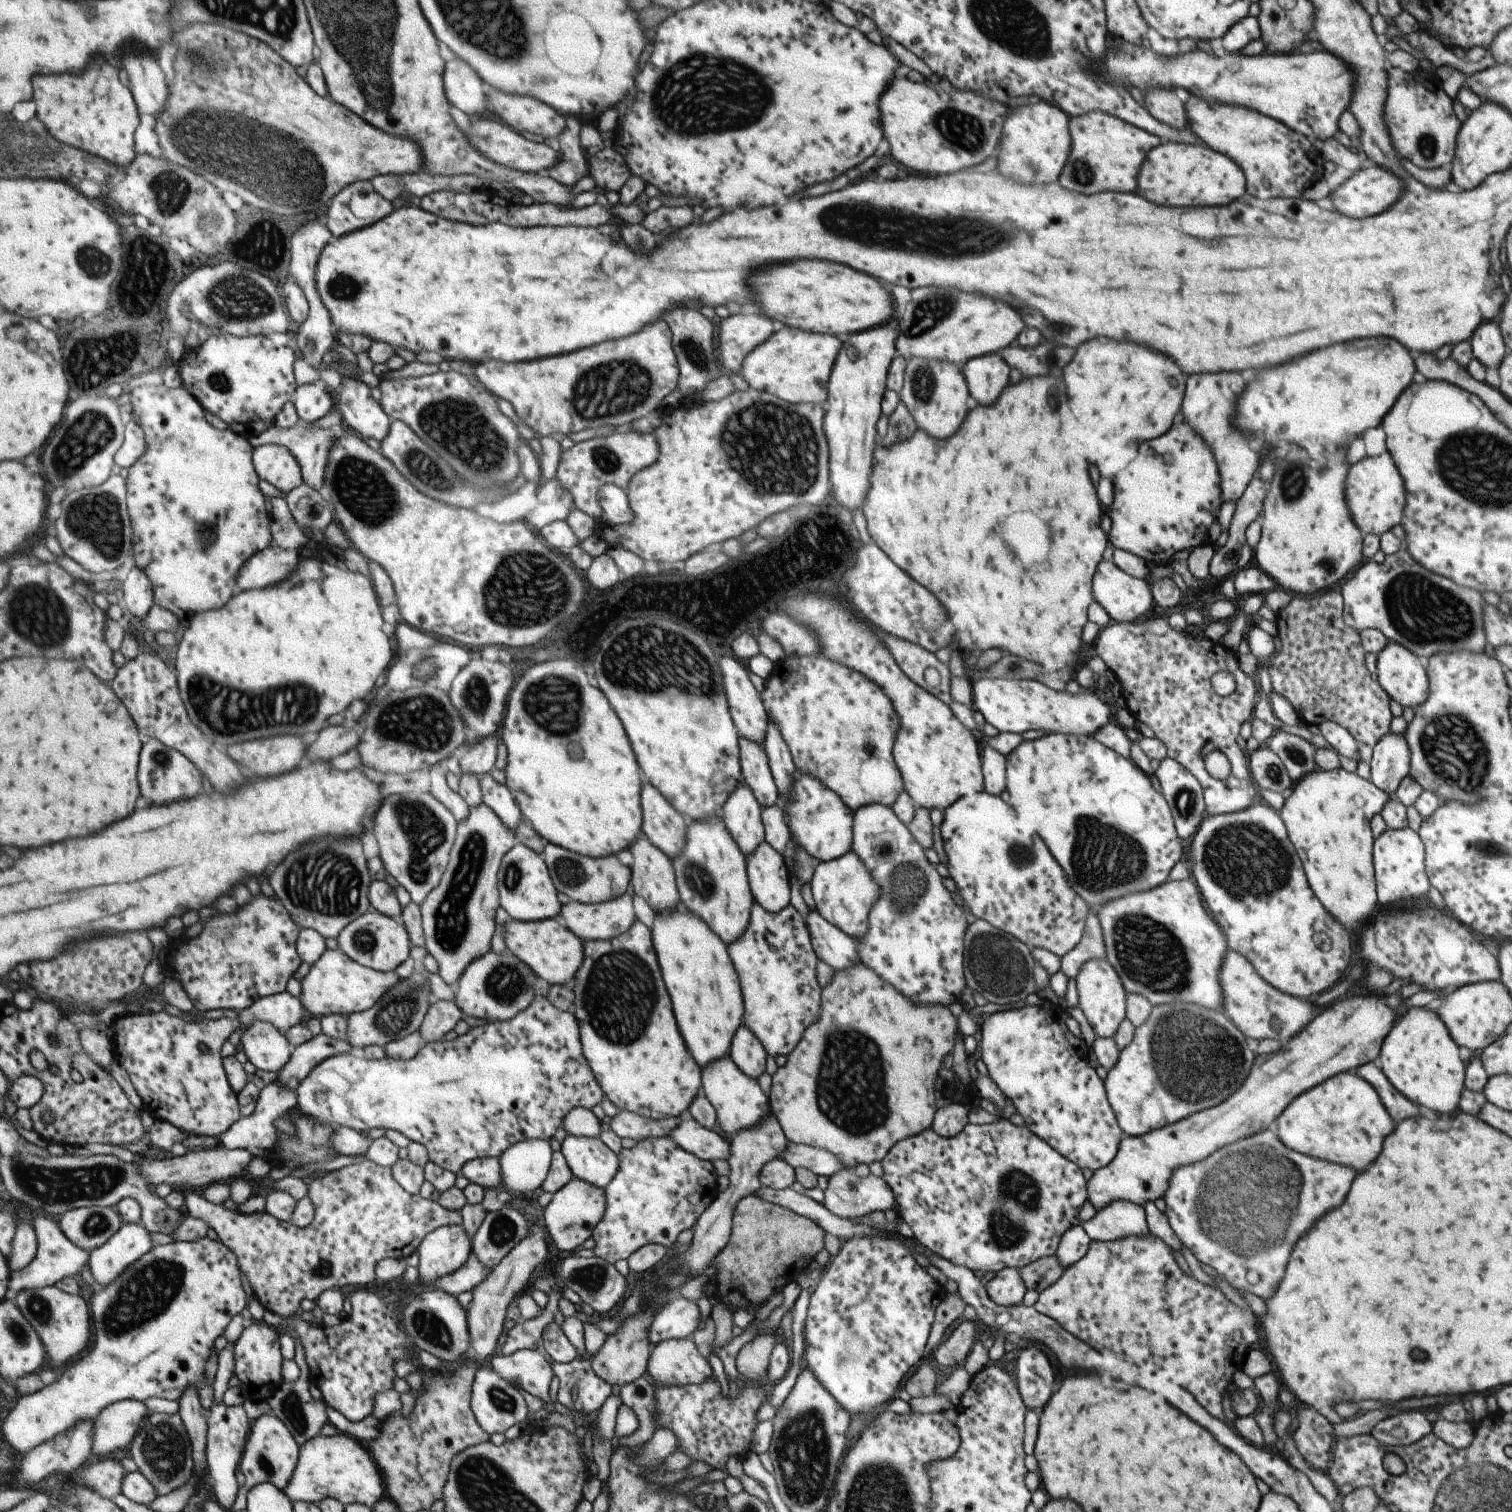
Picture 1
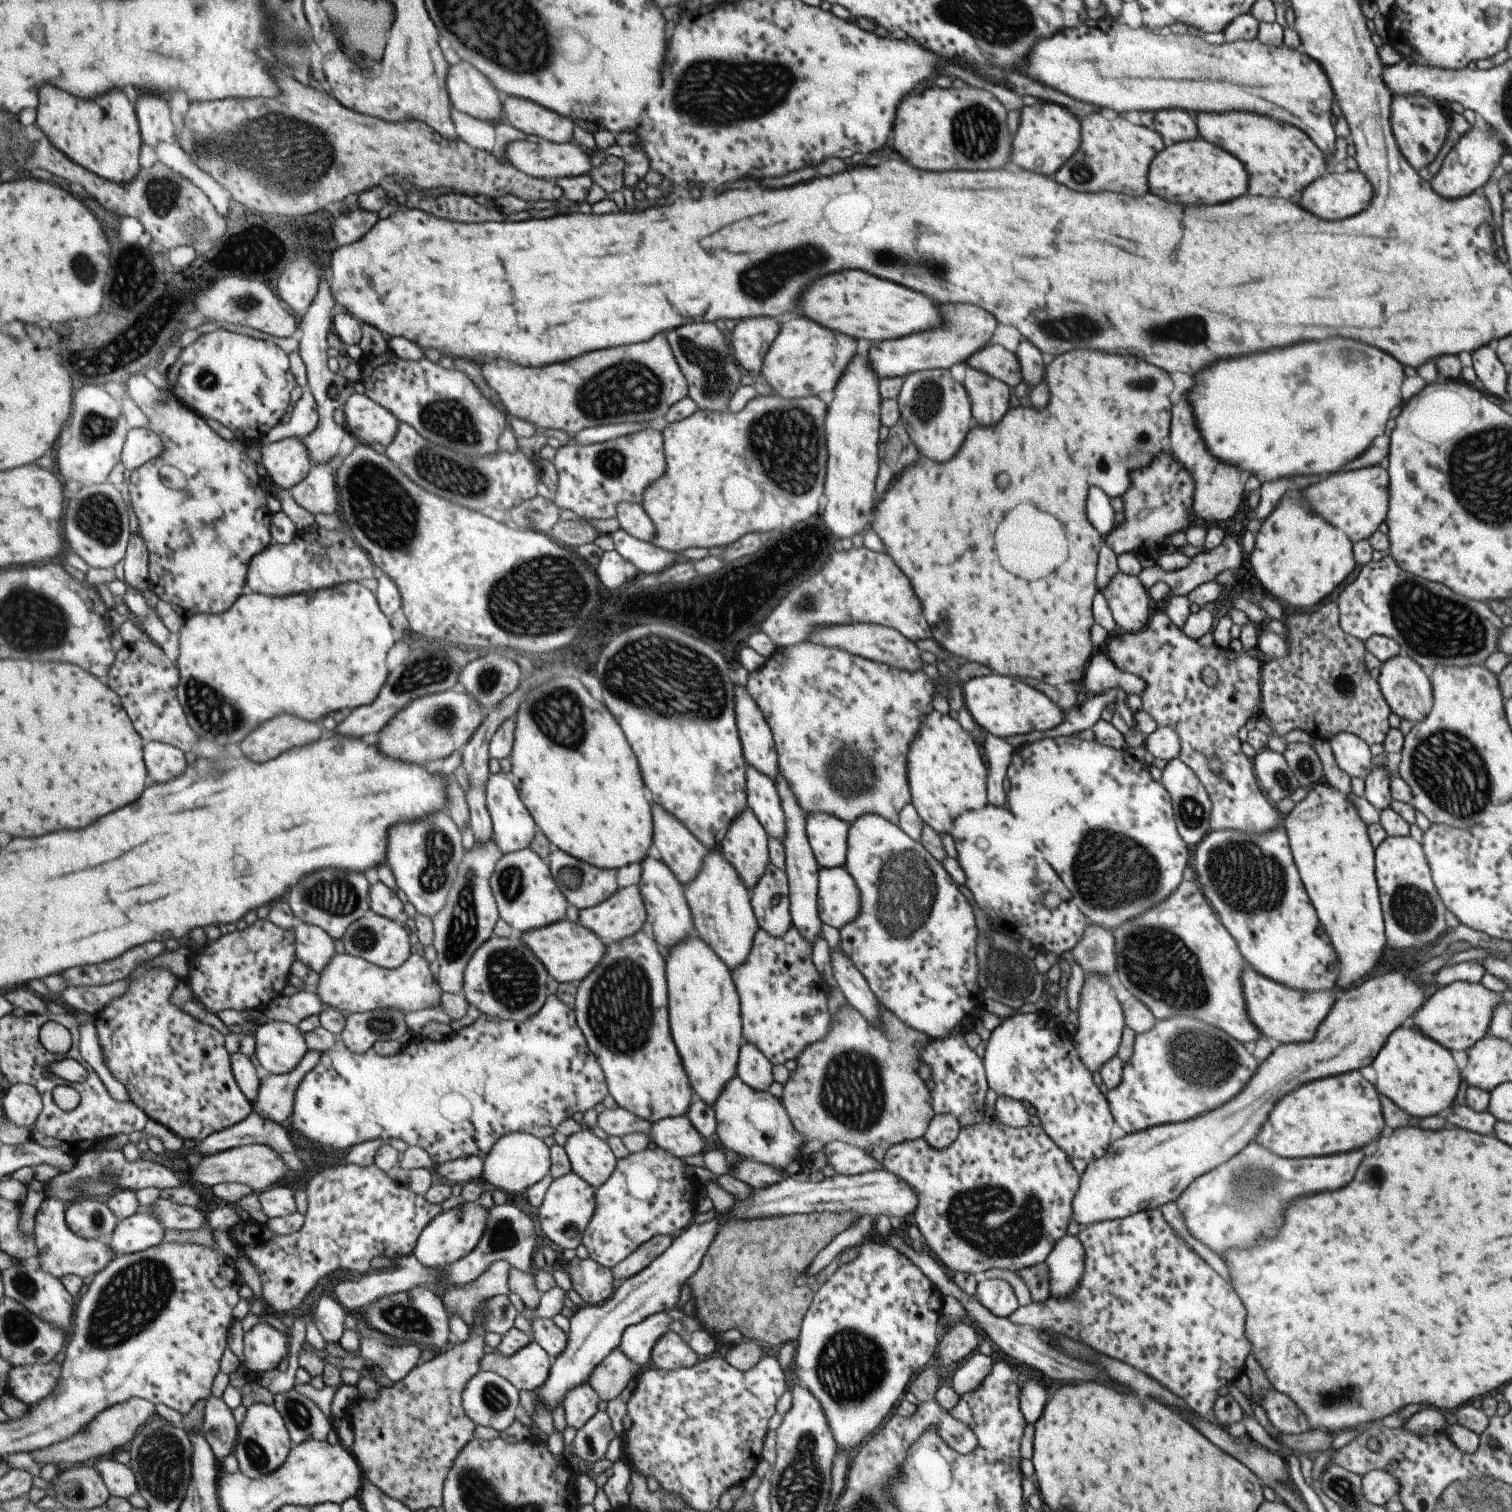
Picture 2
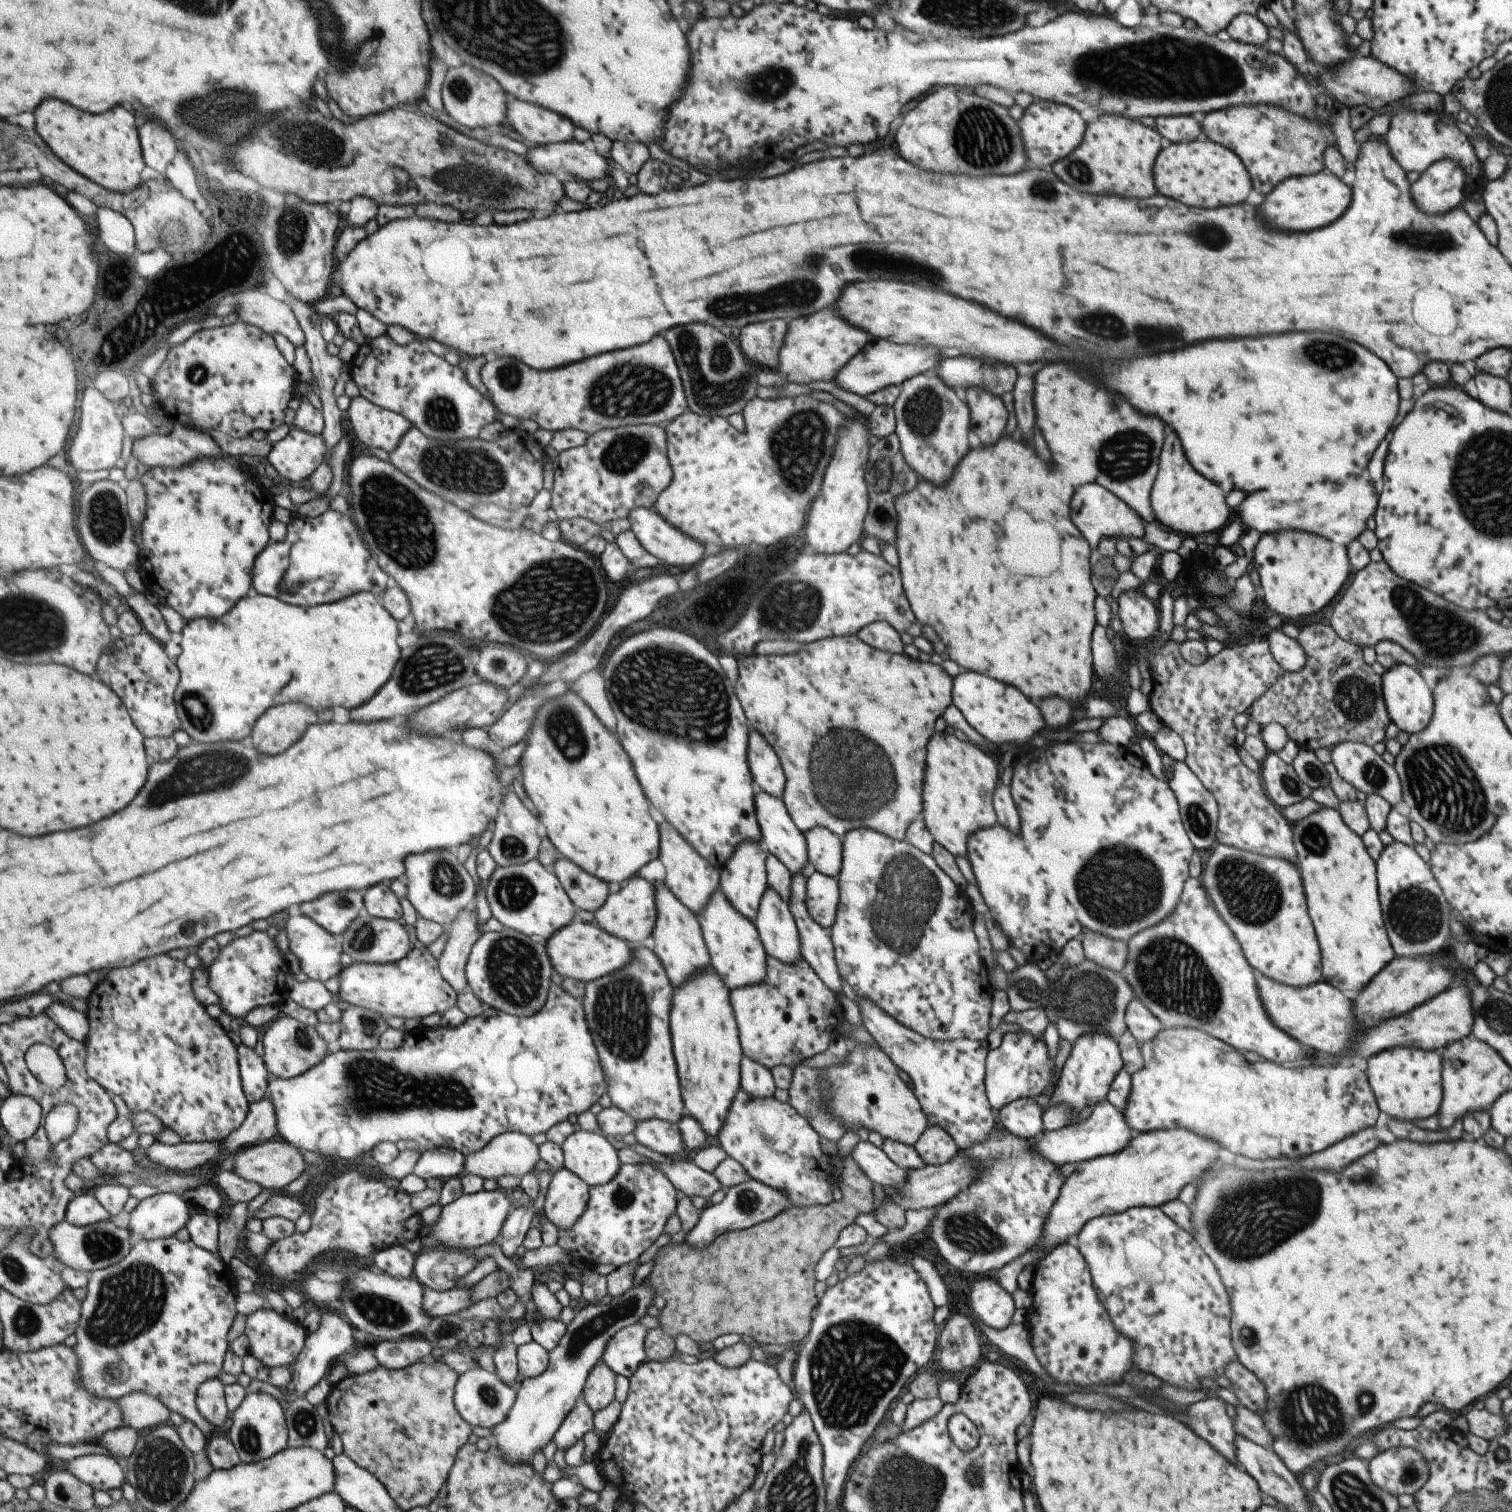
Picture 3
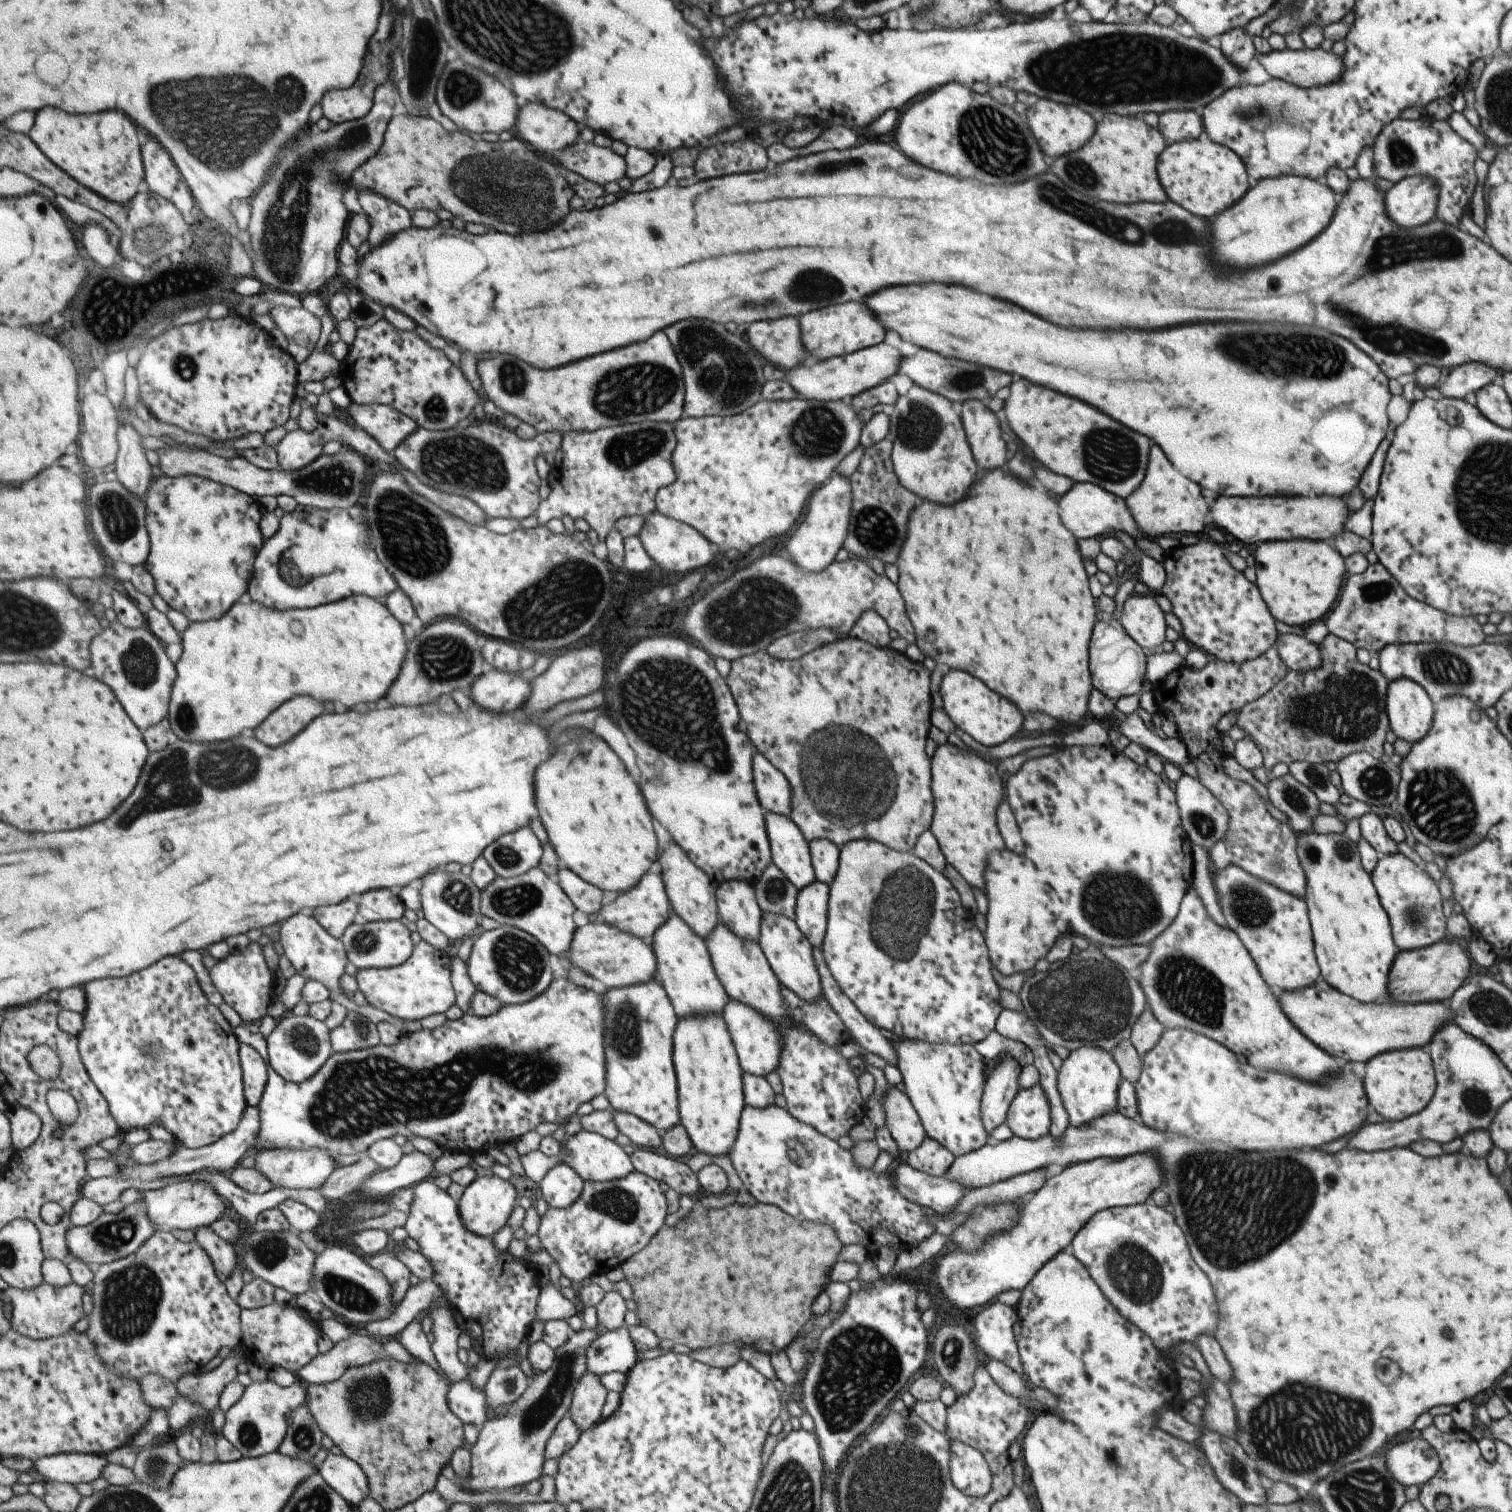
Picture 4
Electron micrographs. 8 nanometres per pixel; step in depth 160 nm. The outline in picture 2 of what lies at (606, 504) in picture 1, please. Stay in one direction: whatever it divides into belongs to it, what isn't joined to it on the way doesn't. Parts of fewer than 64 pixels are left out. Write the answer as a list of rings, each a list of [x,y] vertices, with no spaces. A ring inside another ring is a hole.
[[[620,502],[616,518],[619,522],[619,528],[625,529],[635,538],[647,542],[652,539],[654,525],[641,503]]]

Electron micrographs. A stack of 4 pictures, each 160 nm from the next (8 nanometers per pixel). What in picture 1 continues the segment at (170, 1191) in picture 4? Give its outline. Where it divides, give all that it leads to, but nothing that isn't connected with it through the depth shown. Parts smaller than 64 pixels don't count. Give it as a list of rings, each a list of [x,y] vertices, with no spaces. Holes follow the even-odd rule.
[[[127,1222],[105,1245],[89,1251],[87,1265],[95,1287],[112,1285],[129,1265],[148,1253],[153,1248],[149,1233],[142,1222]]]

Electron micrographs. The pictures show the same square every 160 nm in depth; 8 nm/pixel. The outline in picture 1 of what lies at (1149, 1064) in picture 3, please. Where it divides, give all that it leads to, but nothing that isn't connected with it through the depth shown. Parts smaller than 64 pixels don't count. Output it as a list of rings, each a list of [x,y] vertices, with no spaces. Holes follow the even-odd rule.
[[[1174,1002],[1151,1007],[1147,1020],[1134,1027],[1131,1042],[1119,1051],[1115,1064],[1102,1081],[1119,1128],[1136,1137],[1223,1102],[1241,1086],[1254,1057],[1245,1043],[1244,1034],[1221,1011],[1195,1003]],[[1341,1072],[1303,1092],[1284,1108],[1272,1128],[1281,1144],[1302,1155],[1365,1170],[1381,1152],[1383,1138],[1396,1126],[1379,1096],[1365,1080]]]

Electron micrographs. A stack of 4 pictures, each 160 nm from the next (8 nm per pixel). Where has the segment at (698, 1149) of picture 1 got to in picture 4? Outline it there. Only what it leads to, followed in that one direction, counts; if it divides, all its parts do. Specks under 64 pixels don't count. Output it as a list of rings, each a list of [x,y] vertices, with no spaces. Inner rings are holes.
[[[615,1110],[614,1113],[620,1132],[632,1142],[645,1146],[645,1148],[657,1148],[662,1145],[662,1133],[646,1120],[633,1113],[622,1113]]]

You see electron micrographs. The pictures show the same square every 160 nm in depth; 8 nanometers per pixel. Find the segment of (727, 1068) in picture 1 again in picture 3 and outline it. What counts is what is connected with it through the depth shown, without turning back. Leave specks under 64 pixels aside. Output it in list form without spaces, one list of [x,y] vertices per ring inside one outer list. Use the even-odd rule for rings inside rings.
[[[739,1089],[732,1098],[723,1124],[716,1135],[719,1146],[727,1157],[735,1159],[747,1171],[751,1179],[771,1188],[784,1190],[788,1199],[790,1196],[790,1203],[793,1207],[824,1205],[831,1202],[827,1177],[836,1178],[830,1163],[832,1158],[822,1151],[821,1137],[789,1103],[782,1103],[774,1097],[751,1098]]]

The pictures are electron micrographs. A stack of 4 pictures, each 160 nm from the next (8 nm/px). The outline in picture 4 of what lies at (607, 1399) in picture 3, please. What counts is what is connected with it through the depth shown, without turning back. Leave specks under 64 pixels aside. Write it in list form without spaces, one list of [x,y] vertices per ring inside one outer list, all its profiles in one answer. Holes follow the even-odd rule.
[[[588,1370],[579,1381],[569,1414],[583,1432],[592,1429],[603,1420],[602,1412],[609,1393],[599,1375],[593,1371]]]

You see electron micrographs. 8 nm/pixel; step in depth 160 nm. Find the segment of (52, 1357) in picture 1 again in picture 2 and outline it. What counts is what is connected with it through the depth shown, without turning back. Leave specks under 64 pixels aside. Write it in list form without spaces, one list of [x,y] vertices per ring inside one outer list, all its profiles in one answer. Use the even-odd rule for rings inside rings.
[[[21,1262],[14,1264],[9,1270],[2,1270],[6,1296],[20,1302],[27,1310],[36,1314],[41,1320],[54,1324],[69,1335],[71,1322],[75,1316],[75,1298],[70,1290],[63,1284],[62,1279],[37,1268],[35,1263]]]

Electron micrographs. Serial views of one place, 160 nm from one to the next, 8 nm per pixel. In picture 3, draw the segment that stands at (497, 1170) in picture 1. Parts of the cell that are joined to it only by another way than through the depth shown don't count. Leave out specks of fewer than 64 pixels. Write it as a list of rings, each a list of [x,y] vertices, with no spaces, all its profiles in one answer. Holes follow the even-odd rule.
[[[438,1148],[423,1152],[414,1166],[414,1174],[422,1179],[447,1180],[465,1174],[467,1157],[454,1148]]]

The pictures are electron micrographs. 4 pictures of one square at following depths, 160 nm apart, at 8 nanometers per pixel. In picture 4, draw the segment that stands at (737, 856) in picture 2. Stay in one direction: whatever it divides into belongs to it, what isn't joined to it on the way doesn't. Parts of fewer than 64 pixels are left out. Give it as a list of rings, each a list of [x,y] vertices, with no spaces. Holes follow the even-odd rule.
[[[729,879],[714,888],[719,922],[736,937],[757,941],[761,912],[755,900],[754,885],[743,879]]]

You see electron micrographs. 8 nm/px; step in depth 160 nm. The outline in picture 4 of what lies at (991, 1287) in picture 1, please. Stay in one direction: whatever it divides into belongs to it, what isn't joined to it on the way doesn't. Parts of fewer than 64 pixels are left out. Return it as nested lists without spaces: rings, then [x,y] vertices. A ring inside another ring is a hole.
[[[996,1299],[991,1300],[973,1318],[974,1343],[980,1356],[986,1360],[1004,1362],[1022,1375],[1020,1356],[1011,1333],[1011,1326],[1017,1320],[1016,1312],[1011,1306],[999,1303]]]

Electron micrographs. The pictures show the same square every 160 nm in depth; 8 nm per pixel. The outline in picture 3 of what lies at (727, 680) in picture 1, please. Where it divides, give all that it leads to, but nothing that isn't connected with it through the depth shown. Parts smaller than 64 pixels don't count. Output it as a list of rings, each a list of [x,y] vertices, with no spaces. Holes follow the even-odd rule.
[[[749,728],[746,759],[756,789],[780,797],[785,777],[775,751],[759,731]]]

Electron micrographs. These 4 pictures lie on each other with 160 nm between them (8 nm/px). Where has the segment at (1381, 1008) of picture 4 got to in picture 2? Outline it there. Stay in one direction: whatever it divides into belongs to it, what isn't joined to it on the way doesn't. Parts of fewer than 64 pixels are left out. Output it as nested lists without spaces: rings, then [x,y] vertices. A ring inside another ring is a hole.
[[[1243,964],[1240,972],[1240,985],[1243,993],[1244,1009],[1249,1022],[1274,1044],[1305,1042],[1313,1038],[1317,1024],[1331,1010],[1333,998],[1323,991],[1298,991],[1280,985],[1255,972],[1248,964]],[[1455,981],[1437,989],[1427,998],[1421,1011],[1413,1018],[1411,1027],[1415,1027],[1447,1050],[1467,1051],[1485,1036],[1494,1008],[1501,1000],[1501,994],[1487,989],[1480,982]]]

